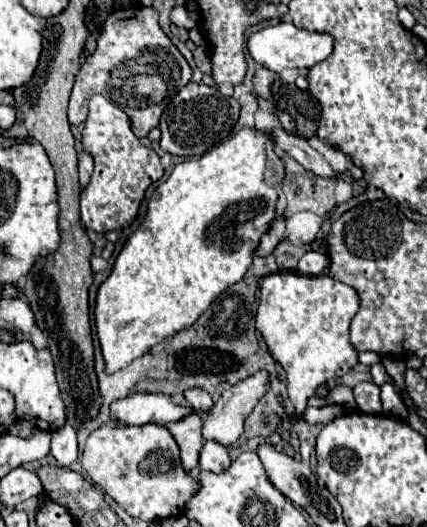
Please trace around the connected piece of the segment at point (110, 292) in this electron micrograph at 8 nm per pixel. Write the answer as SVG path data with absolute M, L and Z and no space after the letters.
M243 127L241 131L231 135L223 141L220 141L219 145L215 145L211 151L203 153L200 156L193 156L187 158L183 163L175 165L173 173L169 175L169 179L165 183L161 183L151 201L149 201L149 207L147 207L147 219L137 227L137 231L127 239L125 247L121 249L115 265L113 265L113 271L111 275L107 277L107 281L99 287L99 293L97 293L97 305L95 305L95 323L97 323L97 337L101 341L101 351L103 351L103 357L105 357L105 365L107 365L107 373L113 373L113 371L119 371L123 367L127 367L133 359L141 357L143 353L147 353L151 347L155 347L157 343L161 343L165 337L181 331L181 329L187 329L189 325L195 323L195 319L213 303L213 299L217 299L227 287L239 283L243 279L243 275L247 273L253 257L255 257L255 249L259 247L261 243L261 237L269 231L273 219L275 219L275 205L277 205L277 189L275 185L281 185L285 179L285 163L283 159L275 153L275 143L273 143L273 137L271 133L267 131L259 131L255 127Z

